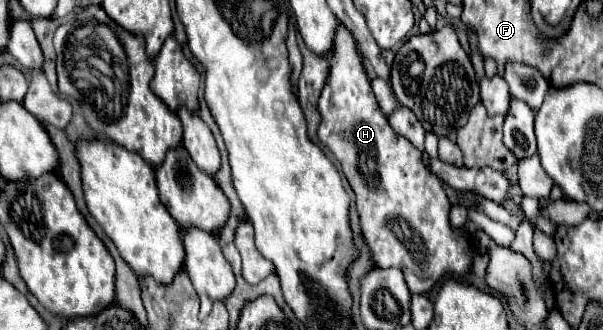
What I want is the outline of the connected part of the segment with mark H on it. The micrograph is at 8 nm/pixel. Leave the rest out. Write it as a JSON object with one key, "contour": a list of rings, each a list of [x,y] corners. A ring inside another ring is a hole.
{"contour":[[[339,25],[335,33],[331,67],[329,67],[329,77],[327,77],[323,95],[319,99],[319,113],[321,113],[319,139],[337,157],[351,189],[355,191],[357,211],[361,219],[361,233],[369,247],[373,267],[379,267],[379,269],[399,267],[405,275],[405,281],[411,293],[427,293],[435,285],[435,281],[445,273],[465,275],[471,269],[473,247],[469,241],[461,237],[461,231],[459,235],[453,235],[455,231],[449,225],[451,203],[443,187],[435,183],[435,177],[423,167],[421,151],[415,149],[411,141],[397,135],[391,129],[389,121],[385,119],[383,111],[379,109],[369,85],[369,77],[363,67],[363,59],[357,51],[355,37],[345,25]],[[361,155],[377,155],[377,175],[375,175],[375,167],[371,169],[361,167]]]}

